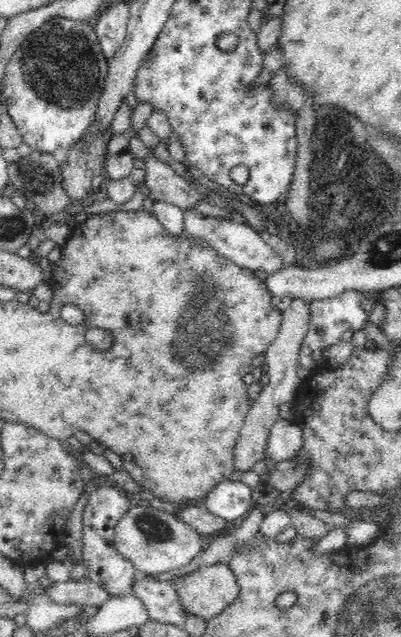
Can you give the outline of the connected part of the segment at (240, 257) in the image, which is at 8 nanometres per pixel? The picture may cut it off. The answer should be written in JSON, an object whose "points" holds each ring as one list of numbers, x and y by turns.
{"points":[[190,208,183,213,183,233,193,241,203,241,212,246,222,257,228,258,235,265,252,271,265,271,268,274,280,271,285,264,282,257,260,237,259,232,245,224,220,217,208,217]]}

